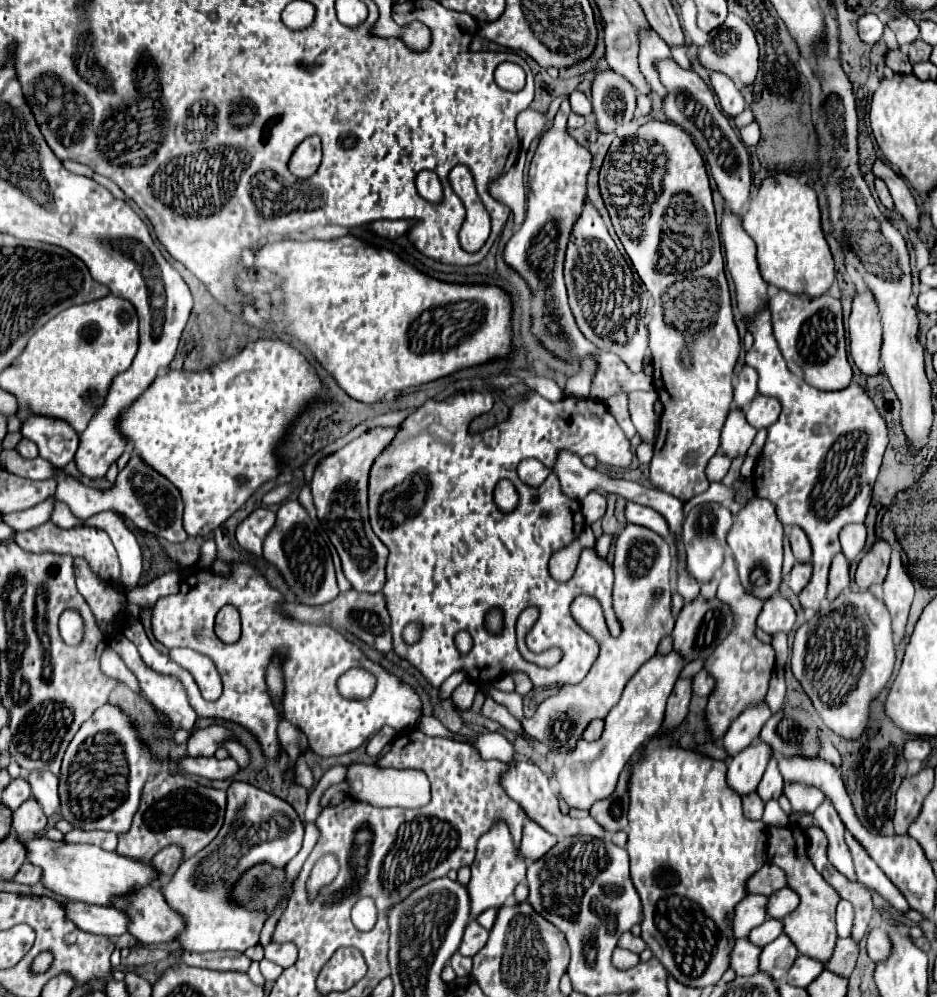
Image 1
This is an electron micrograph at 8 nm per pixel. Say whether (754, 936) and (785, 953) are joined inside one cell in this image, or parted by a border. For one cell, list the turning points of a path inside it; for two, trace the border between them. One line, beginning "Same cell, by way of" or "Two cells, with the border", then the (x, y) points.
Two cells, with the border (762, 948), (765, 947), (765, 945), (772, 943), (775, 939), (777, 939), (777, 937), (779, 937), (779, 935), (782, 935), (784, 932)

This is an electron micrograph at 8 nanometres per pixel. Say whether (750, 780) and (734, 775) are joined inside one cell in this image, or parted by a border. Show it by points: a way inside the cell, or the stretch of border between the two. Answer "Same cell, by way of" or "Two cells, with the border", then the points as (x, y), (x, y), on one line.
Same cell, by way of (748, 786)

